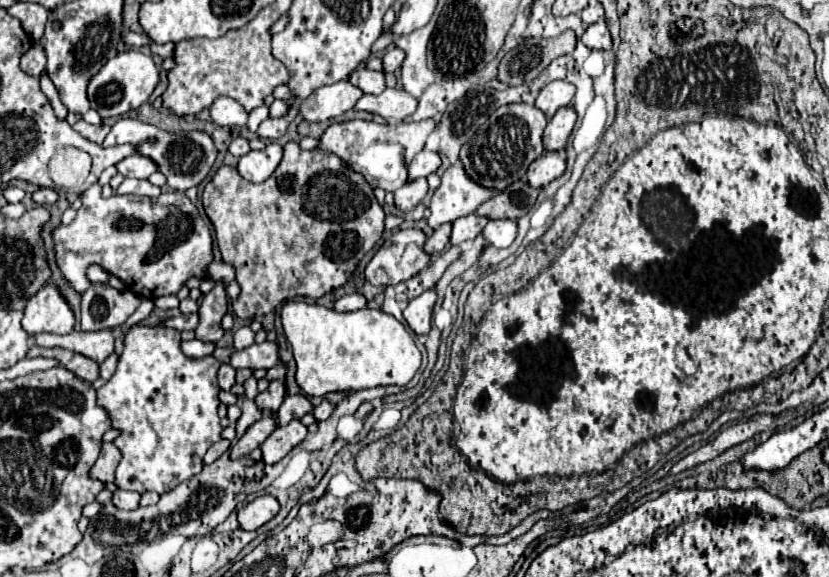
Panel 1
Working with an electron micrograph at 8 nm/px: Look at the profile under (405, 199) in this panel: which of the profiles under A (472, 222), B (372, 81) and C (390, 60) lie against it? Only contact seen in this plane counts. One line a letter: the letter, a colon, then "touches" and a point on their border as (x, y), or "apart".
A: apart
B: apart
C: apart

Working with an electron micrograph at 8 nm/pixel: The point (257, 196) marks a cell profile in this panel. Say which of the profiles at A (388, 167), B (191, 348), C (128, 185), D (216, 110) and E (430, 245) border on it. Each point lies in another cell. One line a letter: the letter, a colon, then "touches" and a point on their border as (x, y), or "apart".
A: touches (347, 164)
B: apart
C: apart
D: apart
E: apart

